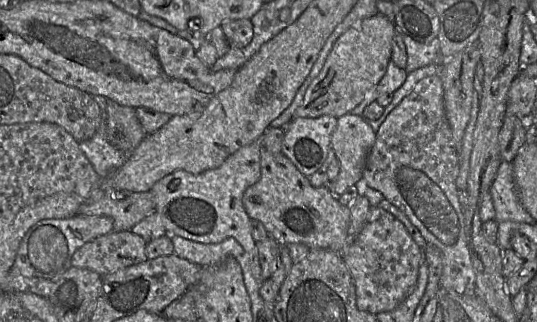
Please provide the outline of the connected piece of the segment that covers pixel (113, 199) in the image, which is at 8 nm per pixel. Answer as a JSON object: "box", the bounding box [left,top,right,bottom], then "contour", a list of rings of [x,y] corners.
{"box":[78,190,156,232],"contour":[[[104,190],[105,194],[98,201],[85,201],[78,208],[78,214],[84,216],[107,216],[113,220],[113,232],[131,230],[134,225],[140,222],[148,215],[156,212],[155,200],[151,191],[147,192],[129,192],[122,190]]]}

